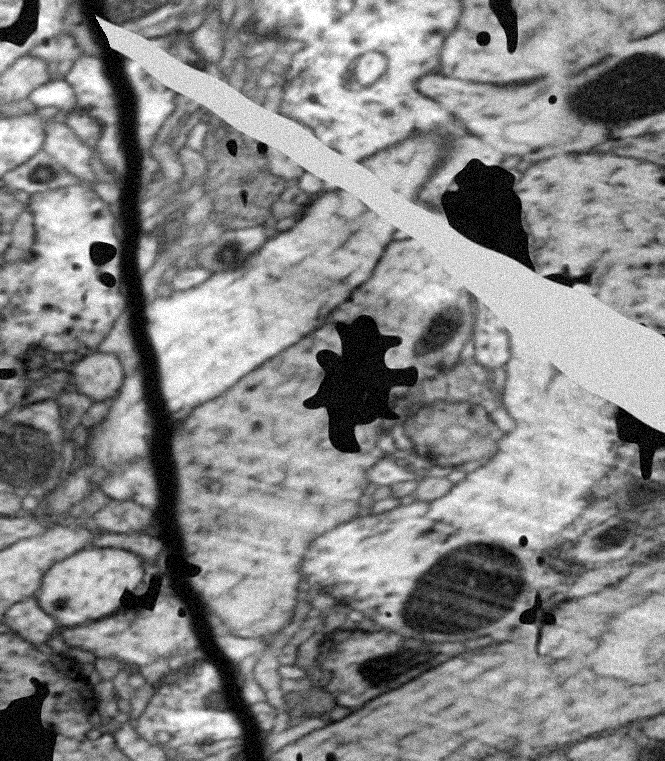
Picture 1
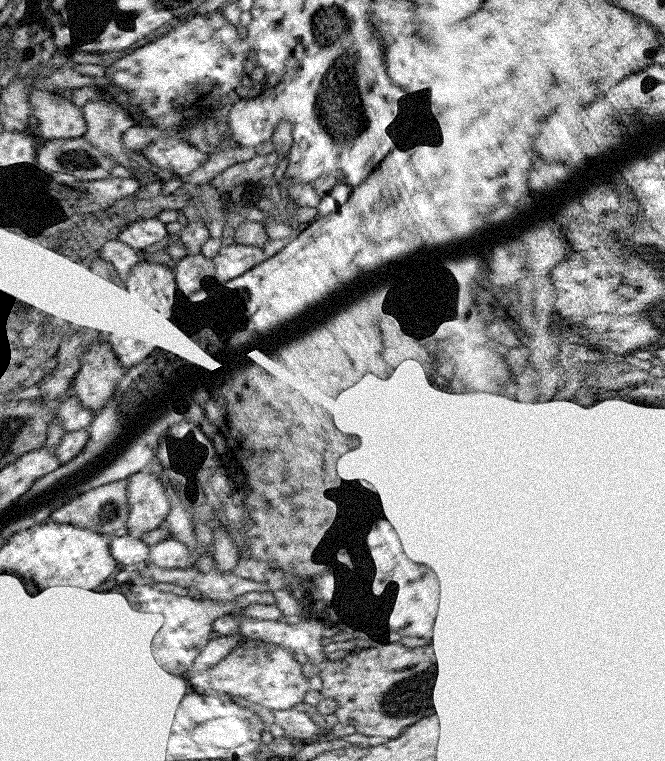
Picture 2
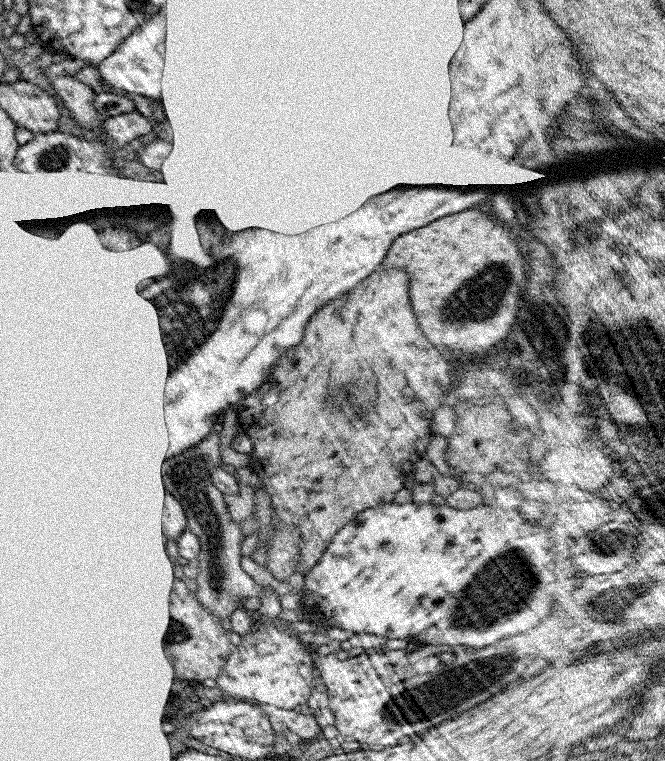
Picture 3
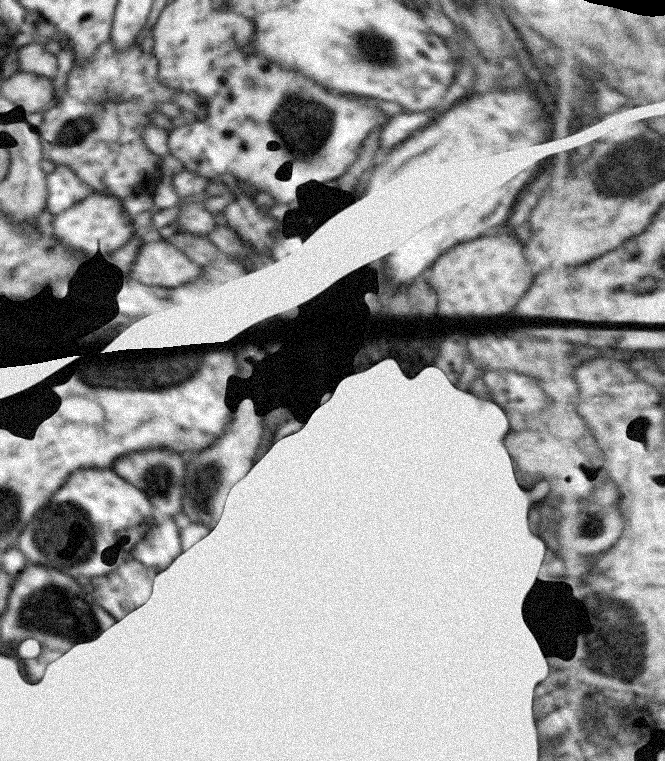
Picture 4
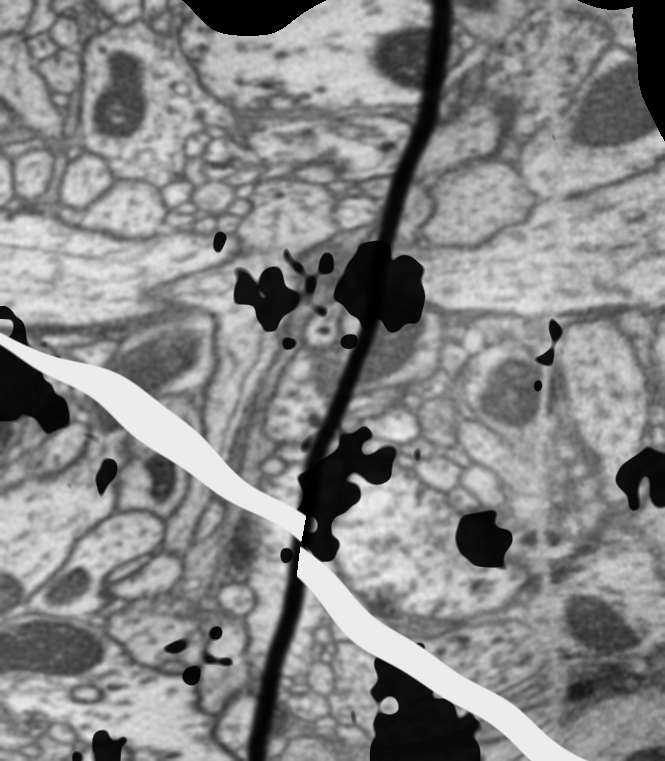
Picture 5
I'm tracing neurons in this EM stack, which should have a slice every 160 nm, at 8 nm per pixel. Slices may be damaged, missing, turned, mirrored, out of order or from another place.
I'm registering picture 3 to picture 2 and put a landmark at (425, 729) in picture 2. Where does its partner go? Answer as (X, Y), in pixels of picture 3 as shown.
(416, 735)

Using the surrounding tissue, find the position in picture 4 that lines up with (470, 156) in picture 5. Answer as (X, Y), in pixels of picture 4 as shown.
(478, 219)

